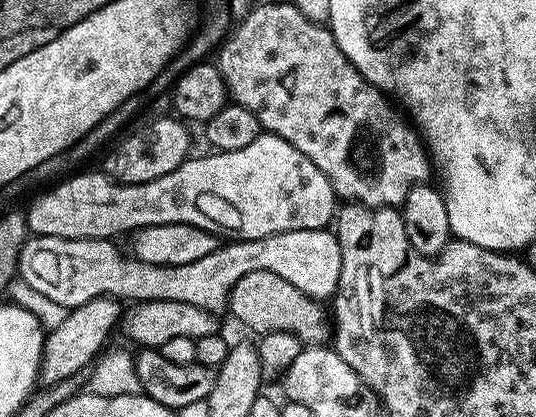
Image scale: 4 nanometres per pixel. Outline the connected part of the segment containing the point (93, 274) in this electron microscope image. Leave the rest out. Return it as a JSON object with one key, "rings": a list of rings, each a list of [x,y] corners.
{"rings":[[[288,230],[255,240],[235,239],[223,243],[212,254],[204,254],[188,266],[156,266],[124,256],[113,239],[77,240],[55,236],[31,235],[18,255],[17,275],[67,310],[83,306],[101,296],[119,302],[167,300],[188,302],[215,314],[227,311],[232,286],[244,274],[268,272],[292,282],[296,290],[316,301],[326,302],[333,297],[340,282],[340,242],[333,231]]]}

